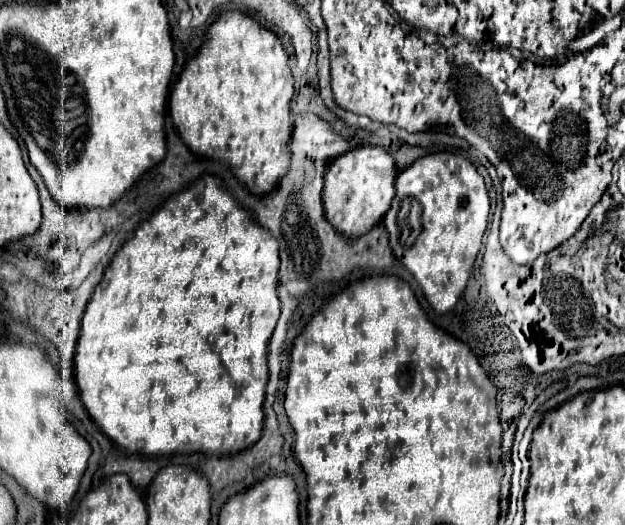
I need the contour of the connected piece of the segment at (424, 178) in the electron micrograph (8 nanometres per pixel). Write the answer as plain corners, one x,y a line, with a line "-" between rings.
437,152
437,154
419,158
413,166
403,170
395,180
395,190
397,194
383,220
389,232
391,248
395,256
415,276
415,280
421,284
425,298
433,306
433,310
439,314
445,314
455,308
459,296
463,294
467,280
471,276
475,258
479,254
483,234
487,230
491,204
489,204
485,180
467,158
449,154
449,152

